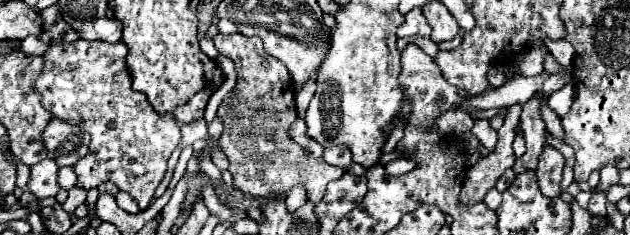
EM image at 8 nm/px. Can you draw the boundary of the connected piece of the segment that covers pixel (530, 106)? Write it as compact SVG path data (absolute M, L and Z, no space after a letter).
M536 94L534 98L530 98L524 104L524 110L520 116L520 126L524 130L524 138L526 138L526 154L516 158L514 168L512 168L516 174L520 174L524 170L536 170L538 156L546 142L546 124L542 120L542 112L540 112L544 98L546 98L544 94Z

